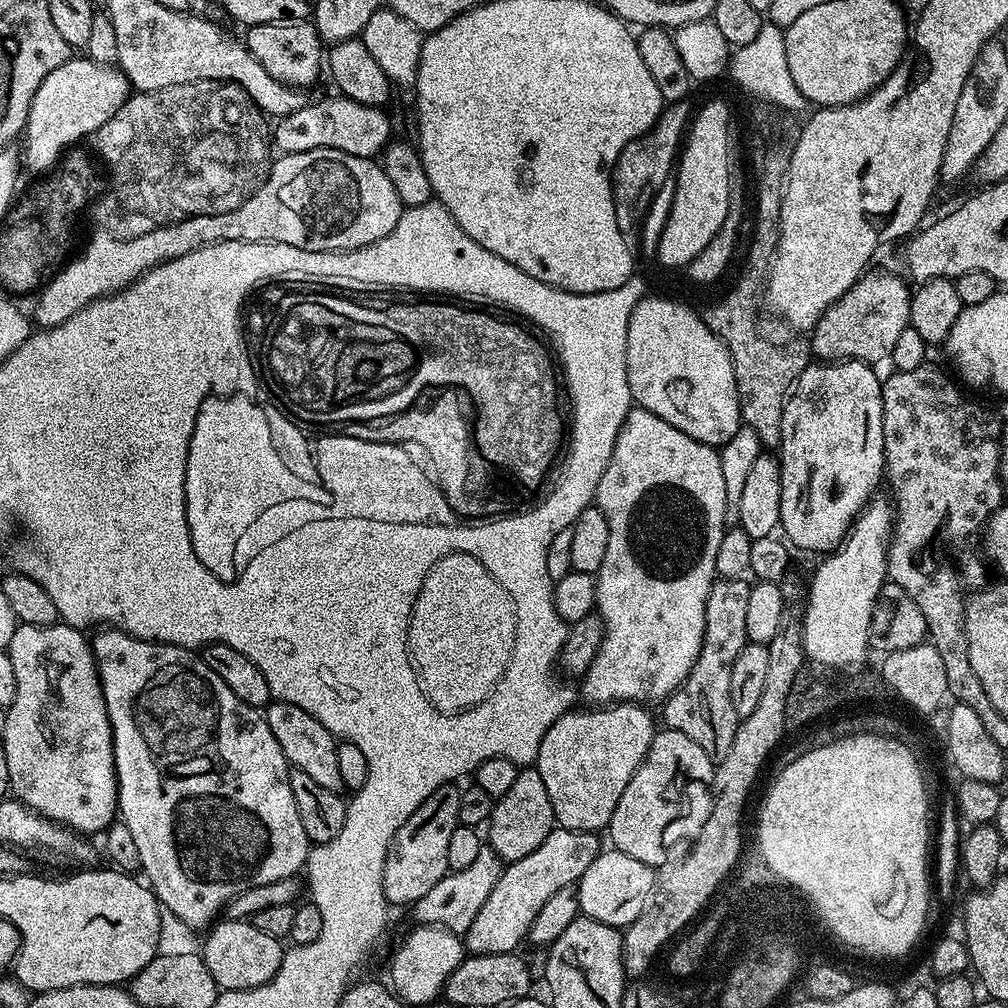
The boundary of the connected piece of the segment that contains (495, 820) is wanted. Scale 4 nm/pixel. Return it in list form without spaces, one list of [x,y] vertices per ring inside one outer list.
[[[535,766],[520,768],[514,786],[510,786],[504,797],[495,801],[492,816],[486,825],[486,844],[498,854],[502,862],[511,862],[518,858],[526,858],[526,854],[534,854],[542,842],[557,827],[554,806],[550,806],[550,794],[546,794],[546,785],[542,783],[542,774],[538,774]]]

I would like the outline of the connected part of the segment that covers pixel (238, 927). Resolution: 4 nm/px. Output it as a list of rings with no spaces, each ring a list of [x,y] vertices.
[[[221,919],[207,929],[206,935],[202,949],[206,970],[210,970],[217,989],[226,992],[250,990],[270,982],[285,954],[281,941],[270,938],[270,934],[262,934],[258,926],[246,920]]]

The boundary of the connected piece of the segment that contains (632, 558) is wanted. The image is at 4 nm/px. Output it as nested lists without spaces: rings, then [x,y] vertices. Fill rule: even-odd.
[[[634,406],[626,414],[624,419],[624,425],[622,430],[618,430],[618,438],[614,442],[614,450],[610,454],[610,462],[606,466],[606,470],[602,474],[602,478],[598,482],[598,490],[596,491],[596,499],[594,501],[595,507],[602,510],[602,514],[606,514],[606,523],[610,526],[610,542],[606,549],[606,559],[602,561],[602,566],[594,573],[596,577],[596,608],[598,609],[598,615],[604,622],[604,641],[602,646],[598,650],[598,654],[594,658],[594,662],[590,662],[590,666],[583,674],[582,679],[578,684],[578,692],[585,700],[585,705],[588,706],[607,706],[610,704],[642,704],[645,706],[653,706],[652,704],[659,705],[661,702],[668,699],[668,696],[674,690],[678,690],[678,686],[682,686],[682,682],[686,678],[686,674],[690,674],[690,670],[694,666],[694,662],[698,658],[698,654],[702,648],[702,638],[704,637],[704,631],[706,630],[706,598],[710,594],[712,589],[713,580],[717,579],[716,575],[716,559],[718,558],[718,546],[722,546],[722,538],[726,531],[726,525],[724,519],[726,518],[726,506],[730,502],[730,492],[728,496],[728,476],[724,473],[724,464],[720,461],[720,456],[715,447],[710,444],[703,444],[698,442],[694,438],[690,438],[690,434],[682,434],[682,430],[674,430],[674,426],[670,426],[670,422],[666,422],[662,418],[658,418],[654,414],[650,414],[650,410],[645,408]]]

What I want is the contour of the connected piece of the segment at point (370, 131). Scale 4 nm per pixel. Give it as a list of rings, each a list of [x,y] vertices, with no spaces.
[[[339,94],[333,97],[333,100],[320,100],[317,104],[306,102],[294,110],[294,114],[279,117],[270,132],[275,151],[277,148],[280,154],[302,154],[306,150],[329,148],[358,158],[379,157],[393,139],[392,124],[384,113],[385,109],[366,106]]]

